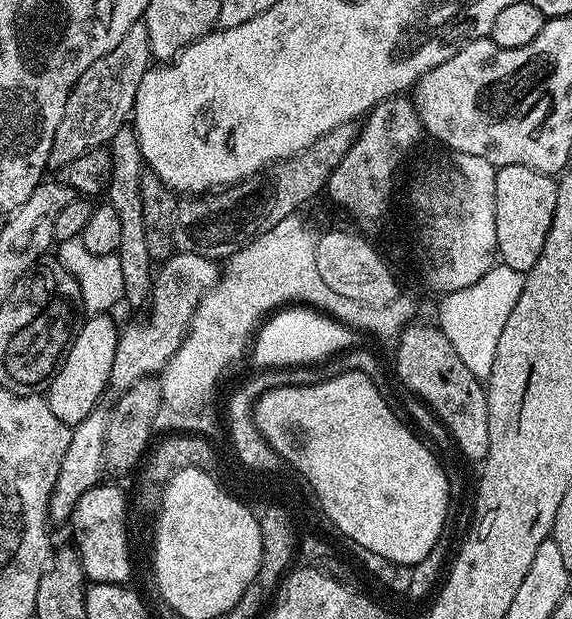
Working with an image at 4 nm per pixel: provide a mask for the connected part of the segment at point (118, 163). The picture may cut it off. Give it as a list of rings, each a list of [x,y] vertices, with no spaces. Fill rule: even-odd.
[[[124,127],[117,131],[111,140],[109,152],[113,159],[113,175],[109,179],[105,197],[113,211],[117,211],[117,220],[121,223],[121,243],[117,256],[121,263],[124,302],[135,309],[146,308],[151,298],[153,262],[145,247],[144,216],[141,213],[141,181],[145,166],[134,128]]]

